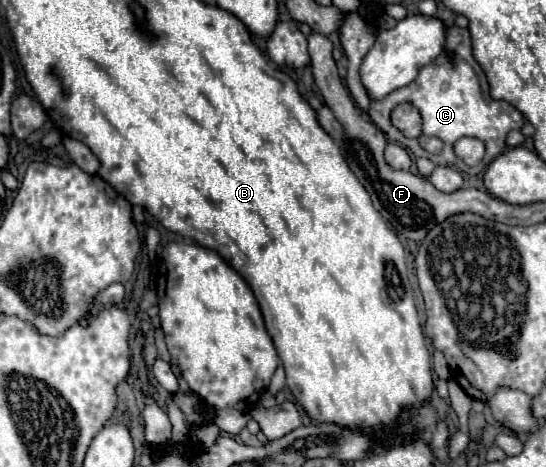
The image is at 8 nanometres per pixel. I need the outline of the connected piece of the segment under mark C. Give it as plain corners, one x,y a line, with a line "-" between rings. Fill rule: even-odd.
451,26
445,32
443,62
435,62
435,64
423,66
421,72
419,72
419,76
411,84
407,84
407,86
395,90
395,92
391,92
383,100
373,100
371,102
371,108
369,108
369,116
371,116
373,124
377,128
381,128
381,132
385,132
385,136
389,140
399,142
411,154
425,156
425,158
429,158
437,166
455,166
455,168
459,168
461,172
465,172
469,176
477,176
481,170
485,170
489,166
489,162
497,154
501,154
501,150
505,148
507,134
511,130
521,130
523,124
525,124
523,114
517,108
513,108
509,102
493,100
493,98
485,96
485,92
481,88
481,80
479,80
477,70
479,70
479,66
477,66
477,62
473,58
473,52
471,52
471,36
469,36
469,30
-
401,102
411,102
415,108
419,108
421,118
423,118
423,134
425,136
437,136
437,138
443,140
443,152
441,154
429,154
429,152
421,150
421,146
419,146
417,140
405,138
397,128
391,126
389,114
-
465,136
479,138
485,144
485,148
487,148
483,162
477,164
477,166
473,166
473,168
465,166
453,154
453,144
459,138
465,138

